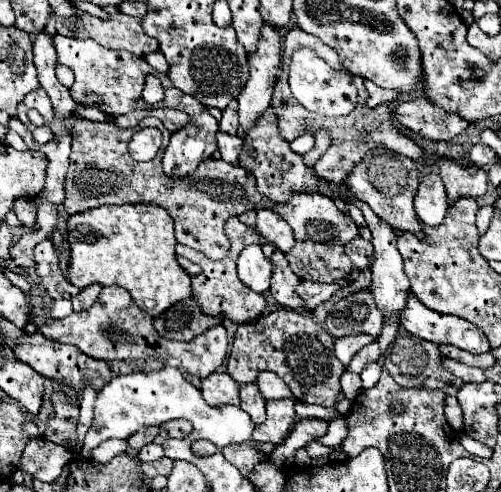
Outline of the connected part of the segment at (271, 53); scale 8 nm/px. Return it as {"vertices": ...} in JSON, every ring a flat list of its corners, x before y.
{"vertices":[[264,25,262,27,262,37,260,37,260,43,258,43,258,51,252,53,248,57,248,65,250,65,250,77,248,77,248,83,246,87,242,89,242,93,238,95,238,115,240,115,240,129,244,133,250,133,250,129,254,125,258,125,258,117,268,109,270,105,270,99,272,99,272,89,274,89,274,83,276,83,276,77,278,77,278,71,280,71,280,51,282,51,282,45,280,45,280,35,278,31,272,27,272,25]]}

